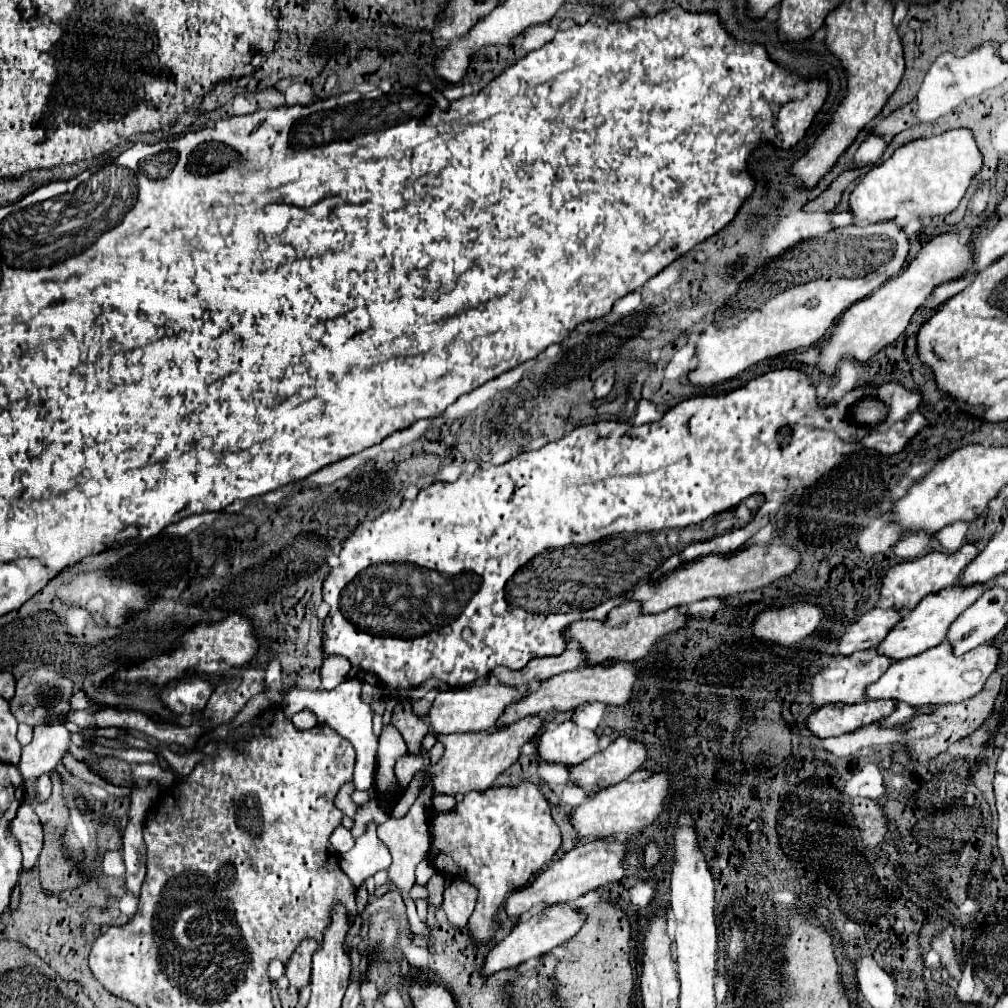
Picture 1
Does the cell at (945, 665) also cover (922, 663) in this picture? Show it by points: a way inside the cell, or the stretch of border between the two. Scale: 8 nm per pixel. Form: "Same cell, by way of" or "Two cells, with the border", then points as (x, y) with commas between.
Same cell, by way of (934, 663)

